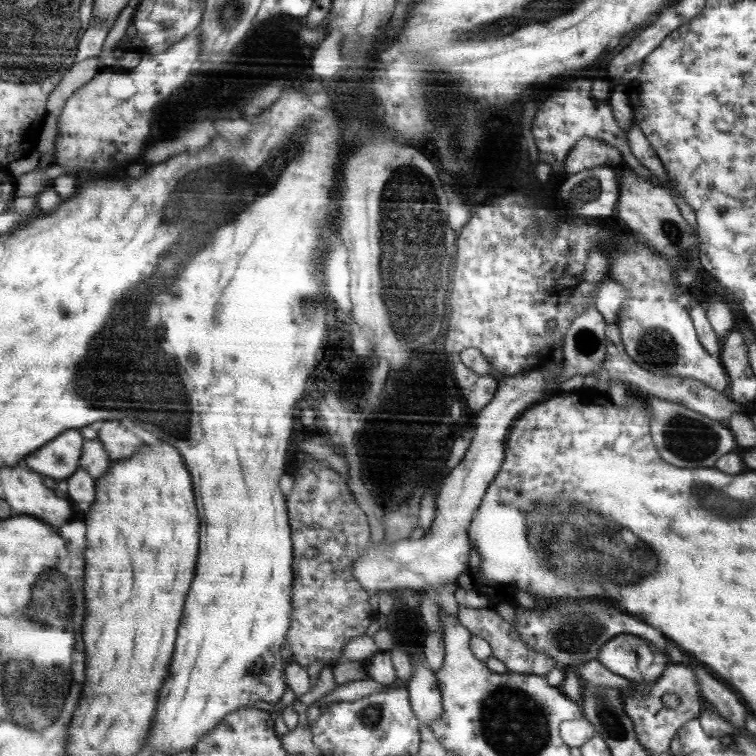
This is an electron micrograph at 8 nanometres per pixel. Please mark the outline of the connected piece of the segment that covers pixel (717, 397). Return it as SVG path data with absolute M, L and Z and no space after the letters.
M607 323L605 338L607 341L606 359L604 359L602 367L596 371L595 375L598 376L598 383L594 387L596 390L600 390L601 393L606 394L608 392L608 384L610 384L610 380L612 380L612 382L622 382L622 384L628 386L630 390L640 392L643 397L654 396L654 398L682 404L694 412L703 414L712 420L724 424L732 418L734 413L750 414L750 412L742 412L742 408L740 408L732 398L729 398L727 393L718 392L710 388L706 383L693 378L659 377L638 366L638 364L626 354L621 340L620 328L617 323Z

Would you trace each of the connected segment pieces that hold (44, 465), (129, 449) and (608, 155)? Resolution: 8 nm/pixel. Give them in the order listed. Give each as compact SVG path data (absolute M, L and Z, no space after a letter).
M80 429L68 430L44 446L44 450L28 456L29 467L58 482L72 478L82 467L86 441Z
M108 422L104 424L104 428L100 429L98 439L102 440L110 454L112 454L112 460L126 460L130 456L134 456L134 452L138 452L138 448L144 446L144 442L130 430L126 430L122 426L122 422Z
M584 137L576 142L564 160L564 174L578 174L598 166L616 167L618 155L614 147L604 141Z

